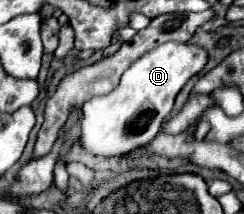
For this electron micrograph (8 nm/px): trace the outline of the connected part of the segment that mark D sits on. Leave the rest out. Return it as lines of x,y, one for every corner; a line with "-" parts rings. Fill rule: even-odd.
167,42
163,46
157,46
155,50
151,50
137,62
133,62
123,72
121,82
113,92
95,96
83,104
83,122
81,122
81,138
79,138
81,150
87,154
93,154
93,156
111,156
111,154
121,154
119,152
121,148
135,150
135,148
149,144
159,134
165,116
173,110
175,96
179,94
179,90
205,64
207,64
207,52
203,48
193,46
193,44
179,44
179,42

